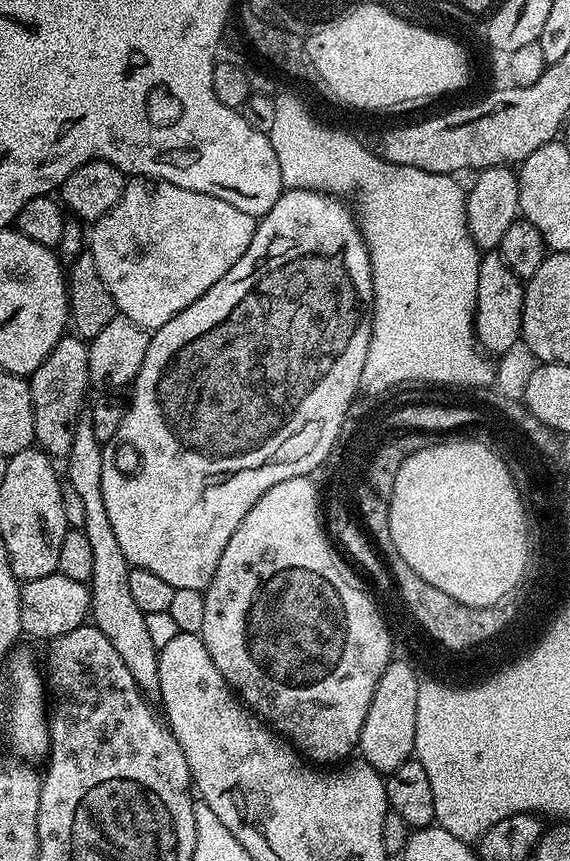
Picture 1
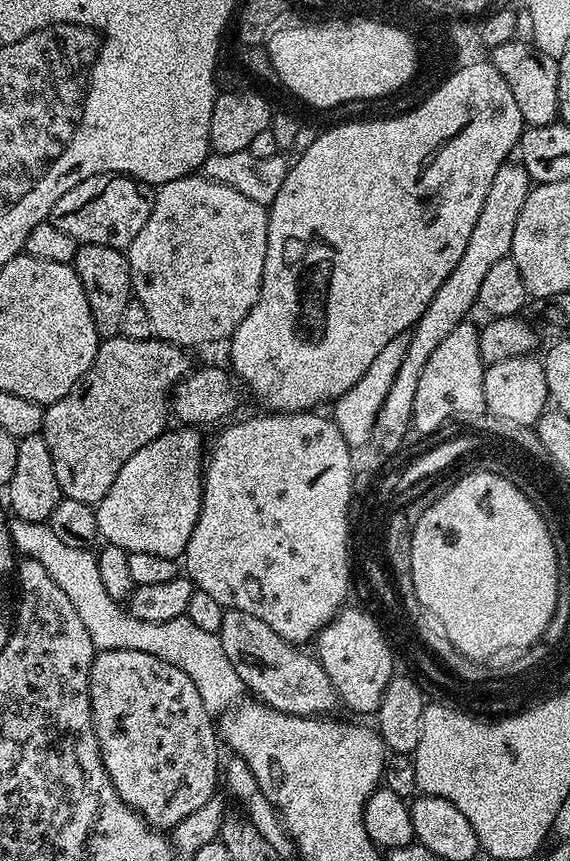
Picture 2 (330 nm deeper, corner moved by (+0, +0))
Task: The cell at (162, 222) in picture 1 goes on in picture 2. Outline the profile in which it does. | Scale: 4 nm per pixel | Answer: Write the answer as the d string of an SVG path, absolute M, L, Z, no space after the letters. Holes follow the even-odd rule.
M203 174L183 176L159 185L155 189L150 218L146 218L146 226L138 230L138 234L129 242L126 249L130 274L132 275L132 294L135 300L142 302L142 307L147 310L150 322L154 326L154 333L167 344L178 344L185 350L192 350L195 344L208 344L211 340L220 340L231 337L232 332L250 314L250 306L258 302L258 294L262 286L262 270L266 266L266 242L268 241L268 208L259 205L238 190L231 189L228 185L219 184L209 180Z

